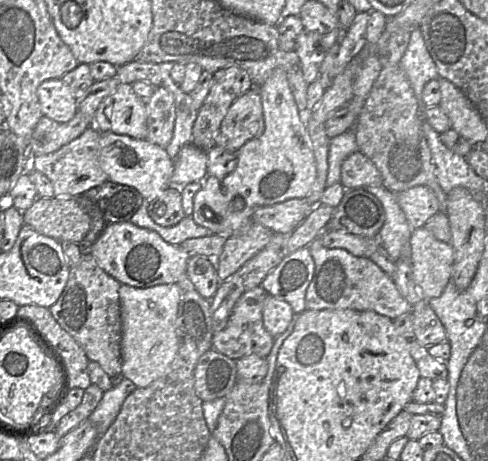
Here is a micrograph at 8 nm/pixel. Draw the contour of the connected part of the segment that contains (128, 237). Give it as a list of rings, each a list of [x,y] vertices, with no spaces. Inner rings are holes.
[[[130,221],[107,223],[97,240],[85,251],[118,282],[139,288],[177,283],[186,273],[191,256],[180,245],[170,244],[155,231]]]

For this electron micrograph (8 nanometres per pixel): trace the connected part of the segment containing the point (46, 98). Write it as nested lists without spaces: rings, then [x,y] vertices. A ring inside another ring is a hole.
[[[61,79],[43,81],[37,89],[43,116],[57,122],[70,121],[78,111],[78,101]]]

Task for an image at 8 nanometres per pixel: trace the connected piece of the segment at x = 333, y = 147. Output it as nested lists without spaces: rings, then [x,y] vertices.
[[[354,128],[330,139],[326,187],[341,182],[341,168],[343,161],[349,155],[357,151],[359,151],[359,149]]]

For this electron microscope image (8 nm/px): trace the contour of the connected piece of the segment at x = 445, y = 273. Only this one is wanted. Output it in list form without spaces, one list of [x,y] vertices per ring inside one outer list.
[[[424,227],[410,236],[414,283],[423,299],[439,297],[451,282],[454,251]]]

